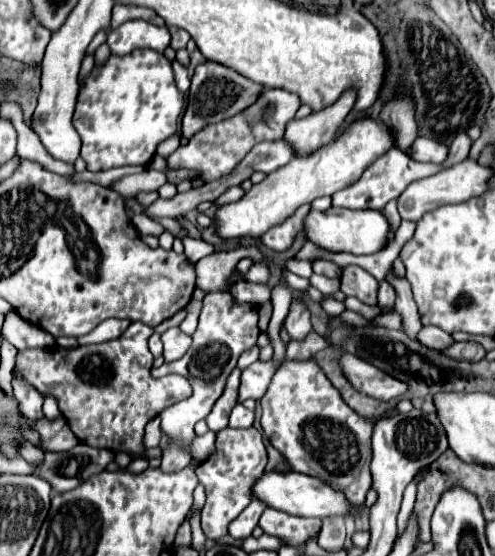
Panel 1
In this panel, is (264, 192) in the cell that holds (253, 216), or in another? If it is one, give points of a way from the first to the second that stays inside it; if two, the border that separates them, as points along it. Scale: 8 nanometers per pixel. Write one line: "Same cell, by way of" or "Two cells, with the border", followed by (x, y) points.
Same cell, by way of (251, 206)

